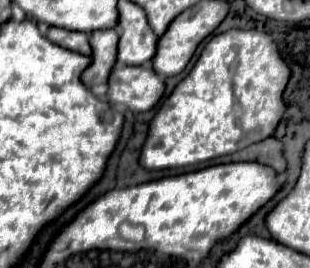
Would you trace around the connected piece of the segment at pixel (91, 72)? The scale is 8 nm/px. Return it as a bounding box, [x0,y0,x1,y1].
[80,28,118,96]

